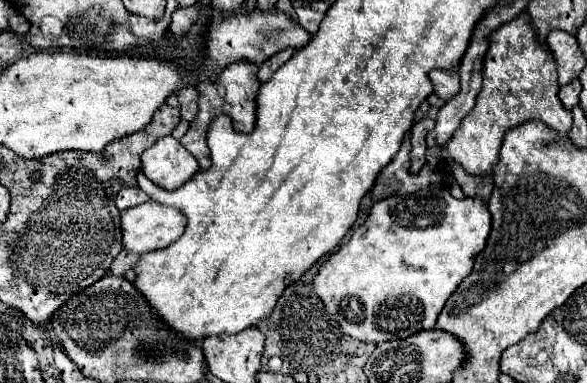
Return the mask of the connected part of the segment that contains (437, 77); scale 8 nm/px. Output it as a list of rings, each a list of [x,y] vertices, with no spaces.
[[[449,68],[449,70],[431,70],[429,72],[431,84],[433,84],[433,92],[443,100],[451,100],[457,90],[459,90],[459,74],[457,68]]]

